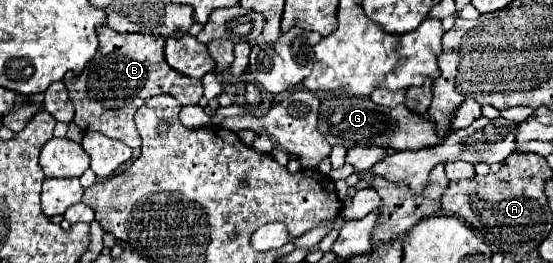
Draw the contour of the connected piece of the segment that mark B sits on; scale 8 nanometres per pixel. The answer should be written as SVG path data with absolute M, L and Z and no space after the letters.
M109 26L97 28L99 48L85 66L85 72L65 74L65 86L69 90L69 98L75 106L73 122L81 130L95 130L109 138L121 140L131 148L141 146L141 136L135 126L135 112L157 94L169 94L177 98L183 106L197 104L203 96L201 80L193 80L189 76L181 76L181 72L173 72L163 56L165 40L161 36L145 36L145 34L119 34Z

